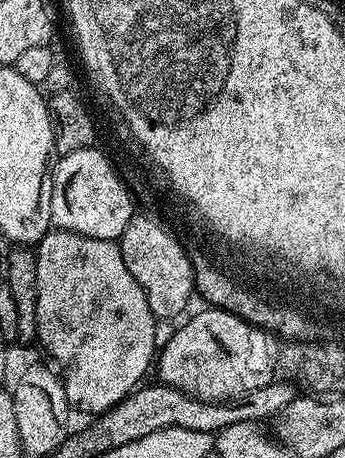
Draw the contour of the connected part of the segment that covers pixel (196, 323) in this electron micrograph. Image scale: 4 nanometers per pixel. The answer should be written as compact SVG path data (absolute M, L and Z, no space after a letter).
M203 309L186 325L179 326L166 345L164 342L160 346L155 361L156 380L201 401L229 401L274 380L270 334L225 309Z

